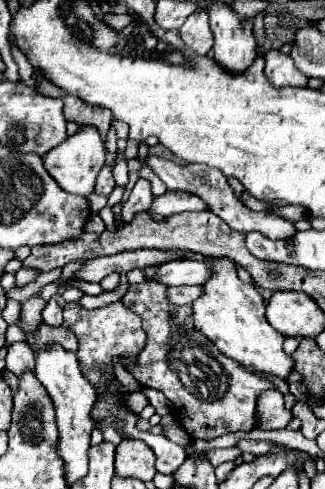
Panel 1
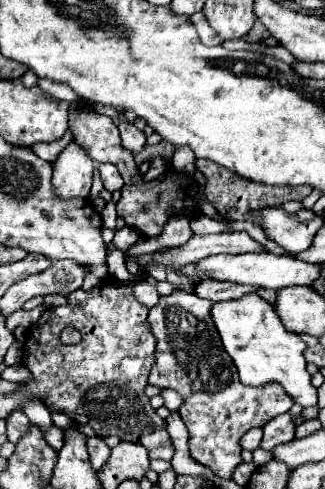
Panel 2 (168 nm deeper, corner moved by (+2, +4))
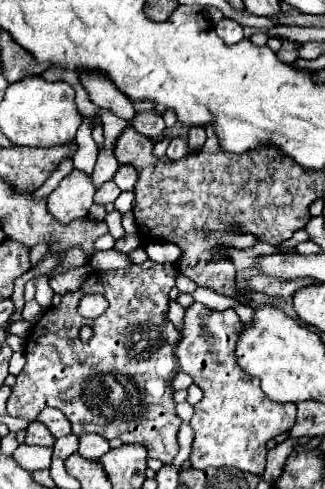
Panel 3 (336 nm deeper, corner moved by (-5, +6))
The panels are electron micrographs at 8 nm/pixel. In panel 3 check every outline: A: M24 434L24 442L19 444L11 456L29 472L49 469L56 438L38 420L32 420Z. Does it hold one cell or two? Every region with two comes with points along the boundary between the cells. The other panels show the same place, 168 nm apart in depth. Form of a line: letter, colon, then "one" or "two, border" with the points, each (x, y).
A: two, border (23, 442), (40, 446), (51, 446)

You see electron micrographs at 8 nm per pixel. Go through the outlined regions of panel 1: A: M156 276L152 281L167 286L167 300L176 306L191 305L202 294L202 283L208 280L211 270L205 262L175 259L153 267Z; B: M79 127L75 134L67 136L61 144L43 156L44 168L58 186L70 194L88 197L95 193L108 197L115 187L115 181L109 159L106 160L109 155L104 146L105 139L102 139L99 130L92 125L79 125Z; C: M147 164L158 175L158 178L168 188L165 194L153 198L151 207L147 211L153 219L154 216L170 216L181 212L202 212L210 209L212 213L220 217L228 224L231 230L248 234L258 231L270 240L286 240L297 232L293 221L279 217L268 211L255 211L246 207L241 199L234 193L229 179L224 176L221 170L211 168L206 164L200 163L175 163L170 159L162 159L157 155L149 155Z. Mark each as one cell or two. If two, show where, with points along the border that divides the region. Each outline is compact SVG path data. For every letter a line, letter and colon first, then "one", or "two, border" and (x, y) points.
A: two, border (200, 286), (198, 284), (182, 284), (167, 287)
B: two, border (108, 163), (97, 173), (94, 192)
C: two, border (168, 190), (189, 191), (197, 195), (208, 208)

